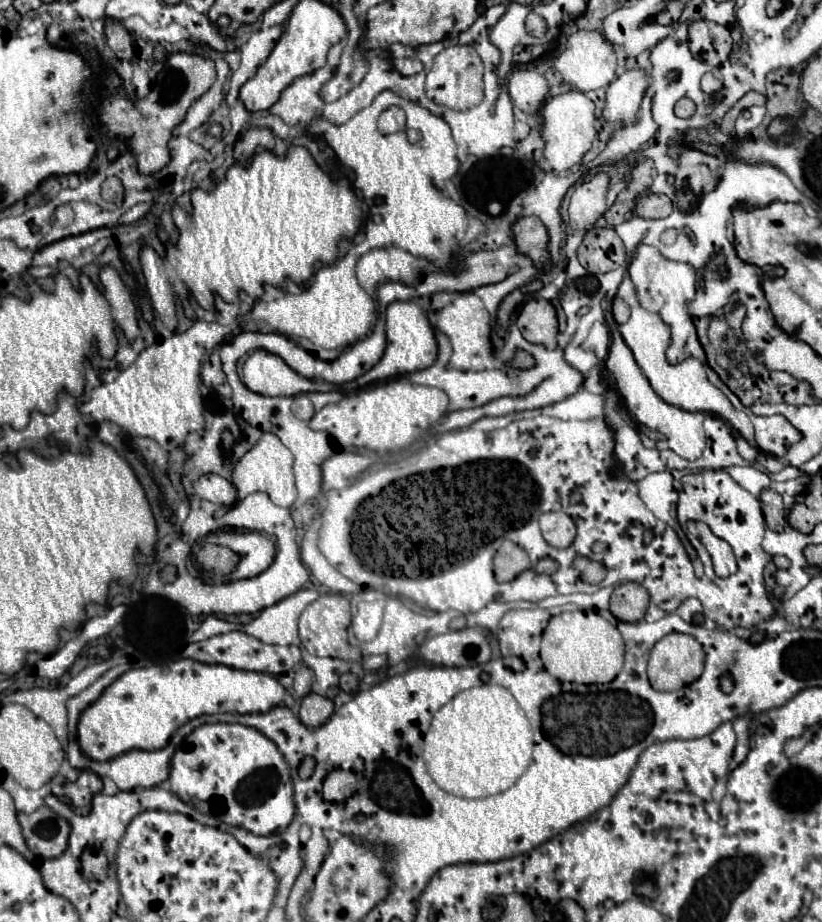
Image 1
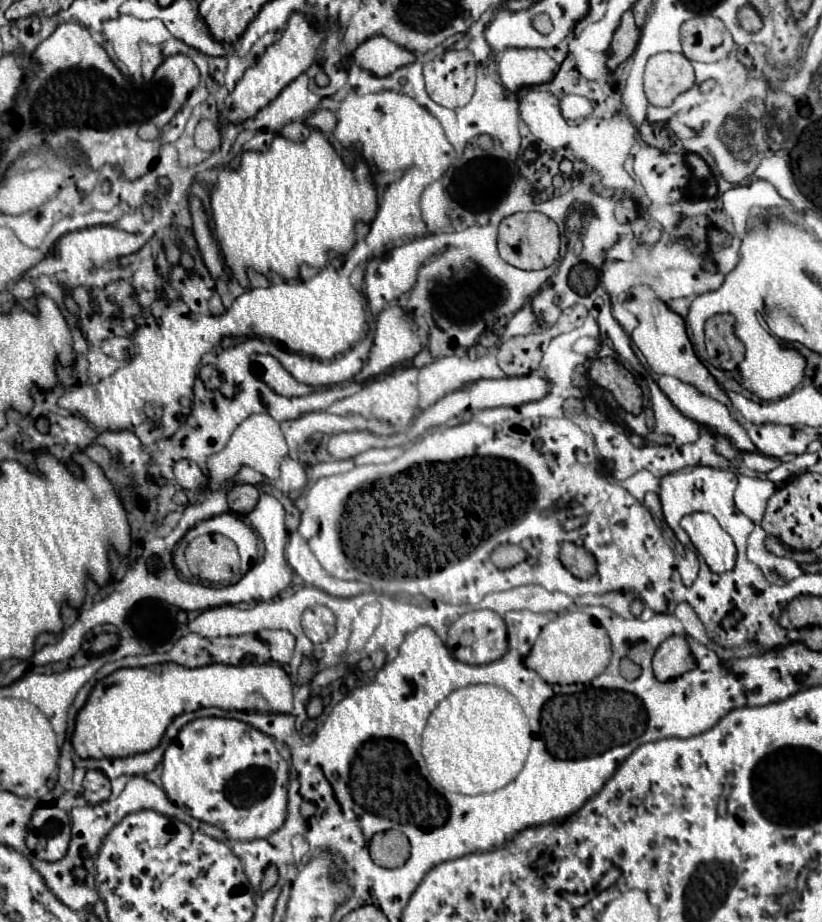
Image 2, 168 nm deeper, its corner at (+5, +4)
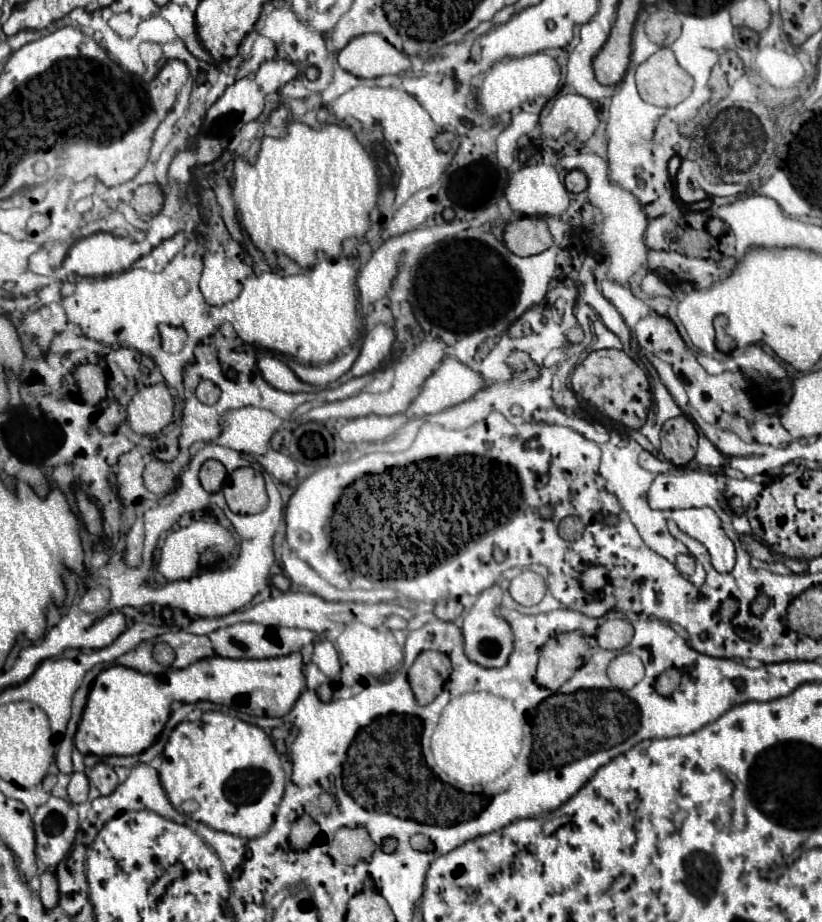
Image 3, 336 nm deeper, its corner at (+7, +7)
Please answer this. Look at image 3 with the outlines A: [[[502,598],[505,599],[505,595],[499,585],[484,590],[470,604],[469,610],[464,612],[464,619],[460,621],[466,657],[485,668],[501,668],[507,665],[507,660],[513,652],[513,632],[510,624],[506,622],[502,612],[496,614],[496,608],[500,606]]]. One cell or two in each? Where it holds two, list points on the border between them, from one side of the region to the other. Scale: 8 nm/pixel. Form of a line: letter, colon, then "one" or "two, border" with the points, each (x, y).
A: one

